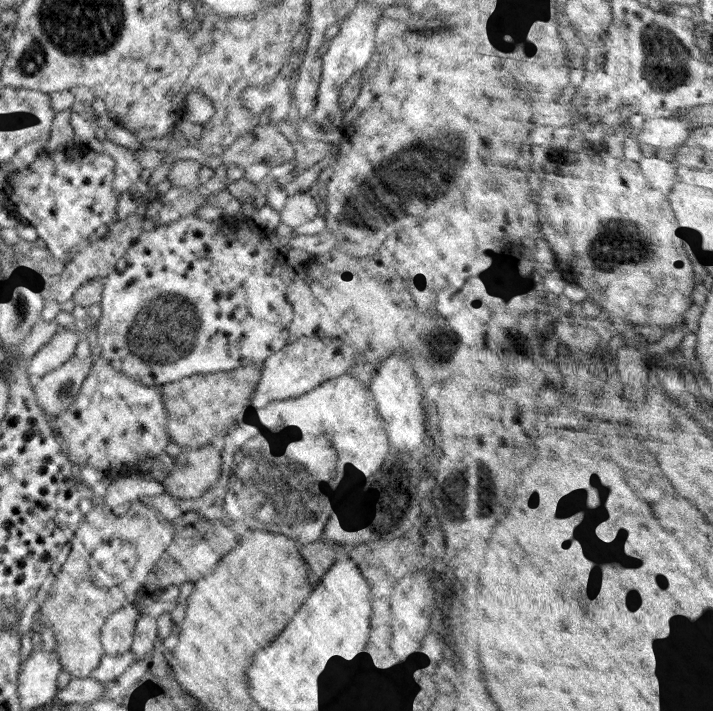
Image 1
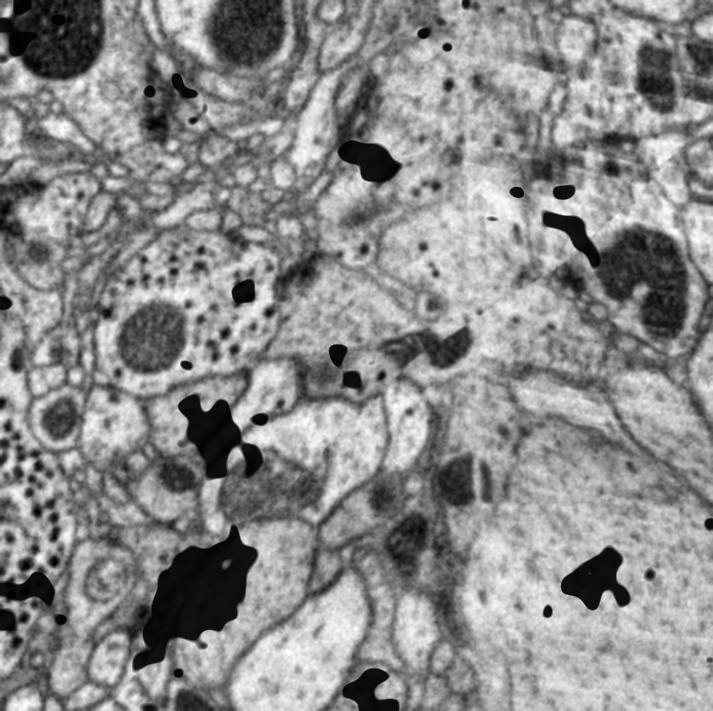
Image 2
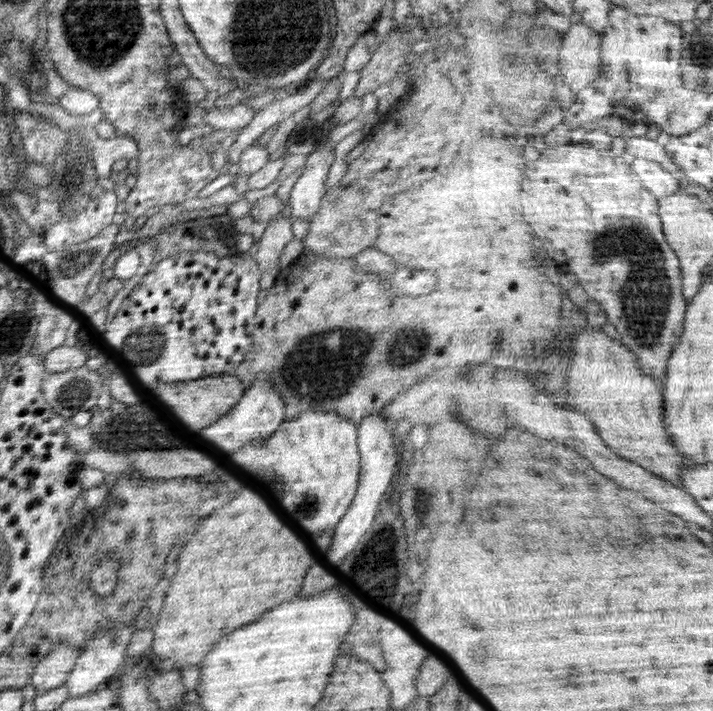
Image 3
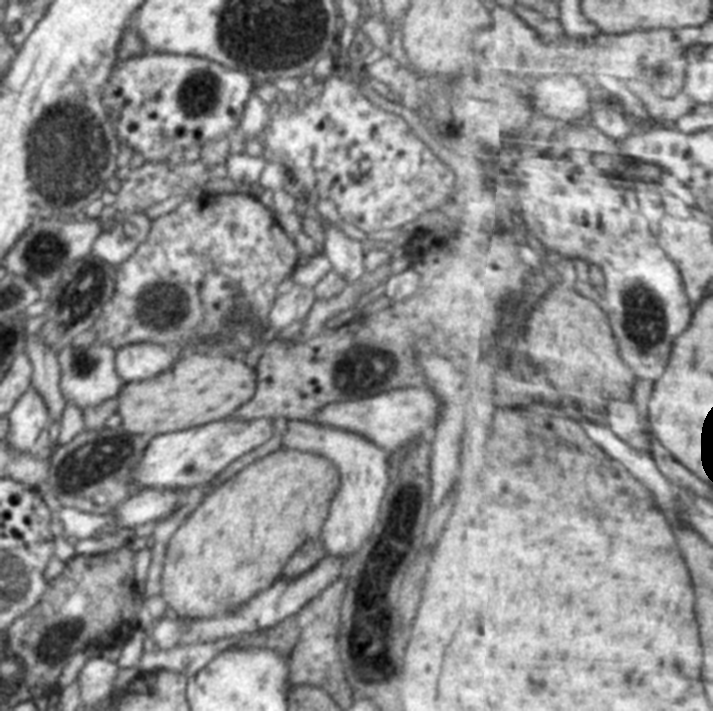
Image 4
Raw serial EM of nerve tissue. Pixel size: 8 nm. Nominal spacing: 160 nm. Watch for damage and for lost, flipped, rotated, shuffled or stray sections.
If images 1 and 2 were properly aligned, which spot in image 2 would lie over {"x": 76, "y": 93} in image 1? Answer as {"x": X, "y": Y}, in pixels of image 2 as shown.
{"x": 49, "y": 109}

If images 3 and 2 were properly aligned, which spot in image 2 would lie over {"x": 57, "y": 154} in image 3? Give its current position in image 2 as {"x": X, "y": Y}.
{"x": 26, "y": 146}

